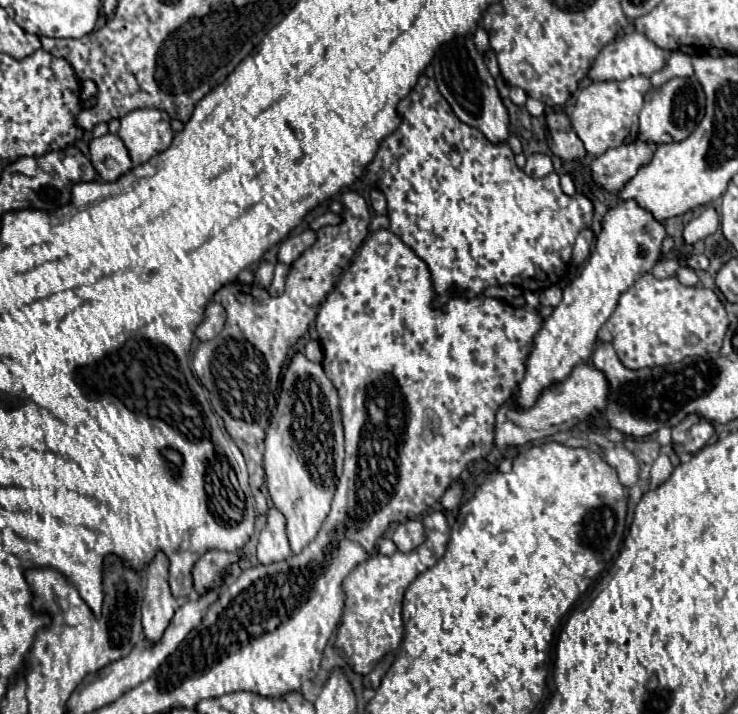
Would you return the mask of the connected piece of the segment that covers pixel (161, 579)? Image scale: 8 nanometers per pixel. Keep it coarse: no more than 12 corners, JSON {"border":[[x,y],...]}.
{"border":[[167,558],[145,572],[143,636],[161,640],[179,606],[167,584]]}

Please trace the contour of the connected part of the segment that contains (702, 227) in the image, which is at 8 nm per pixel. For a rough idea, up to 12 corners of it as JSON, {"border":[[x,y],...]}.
{"border":[[705,208],[683,230],[683,244],[695,244],[719,228],[715,208]]}

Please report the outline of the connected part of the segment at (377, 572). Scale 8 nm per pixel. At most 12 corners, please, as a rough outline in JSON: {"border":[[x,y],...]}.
{"border":[[445,514],[423,518],[427,540],[377,554],[343,582],[335,646],[369,674],[401,646],[401,604],[447,550]]}

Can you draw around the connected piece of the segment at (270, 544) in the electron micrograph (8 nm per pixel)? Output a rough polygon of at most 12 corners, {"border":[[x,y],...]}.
{"border":[[271,506],[259,534],[257,560],[291,556],[283,514]]}

